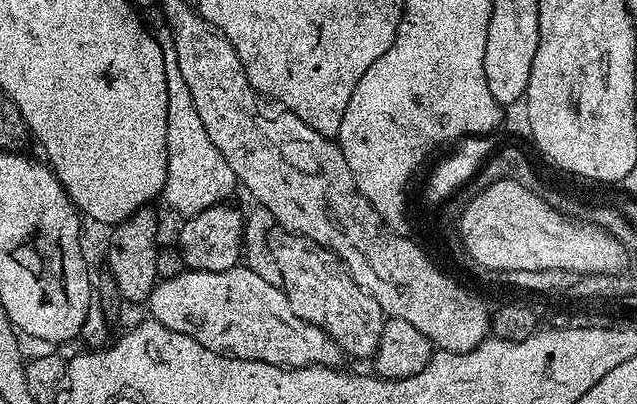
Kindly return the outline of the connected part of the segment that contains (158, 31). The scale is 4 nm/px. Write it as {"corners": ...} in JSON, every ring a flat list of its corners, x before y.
{"corners":[[159,21,153,27,153,34,163,50,167,82,167,176,162,198,167,199,173,210,180,211,180,216,190,217,230,200,230,195,237,191,235,174,225,157,217,153,217,145,213,145,209,133,205,133,205,125,201,125,201,117,197,117,197,105,193,105,193,93,189,93,189,85,181,78,177,53,173,49,173,33,167,22]]}

